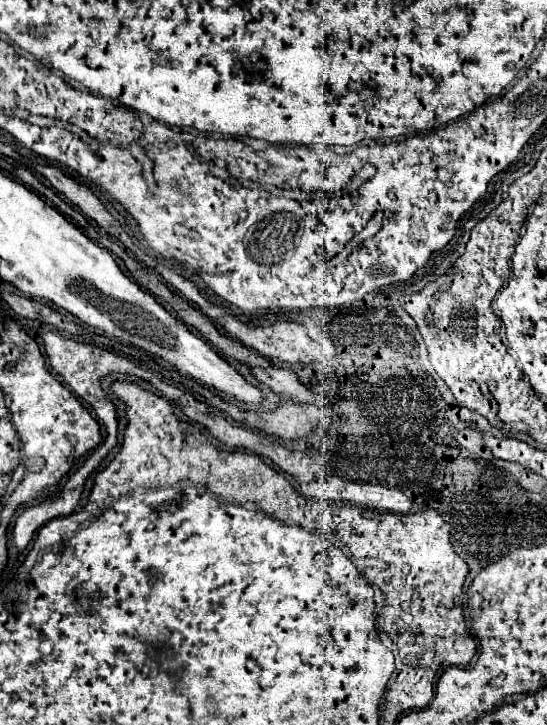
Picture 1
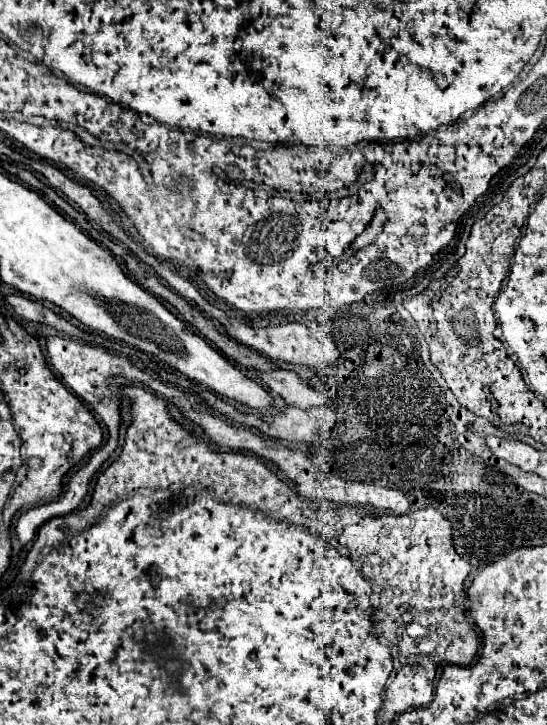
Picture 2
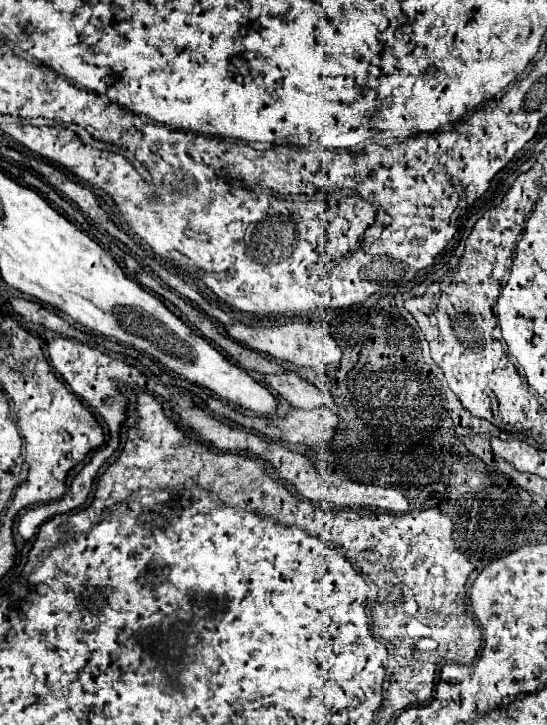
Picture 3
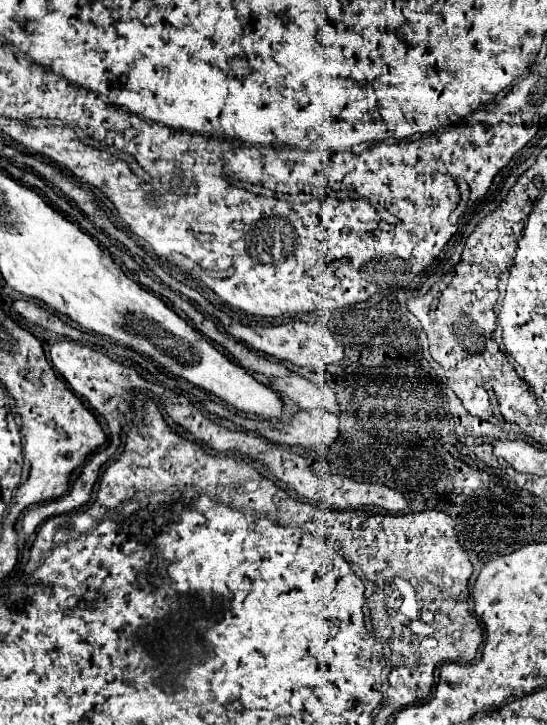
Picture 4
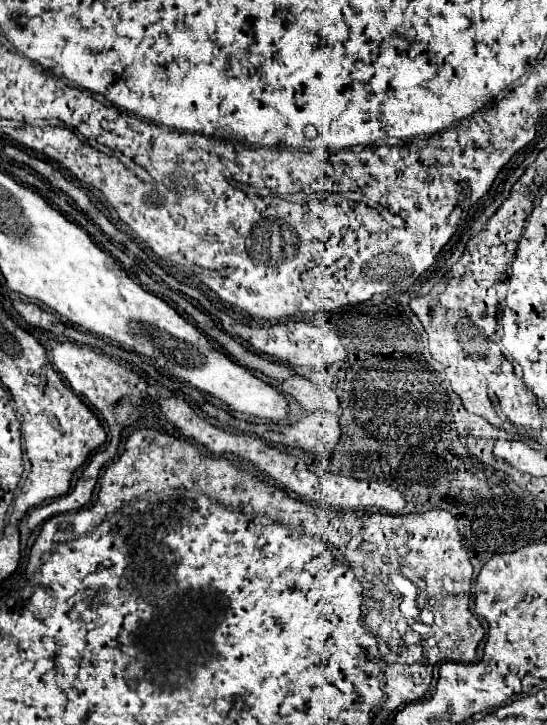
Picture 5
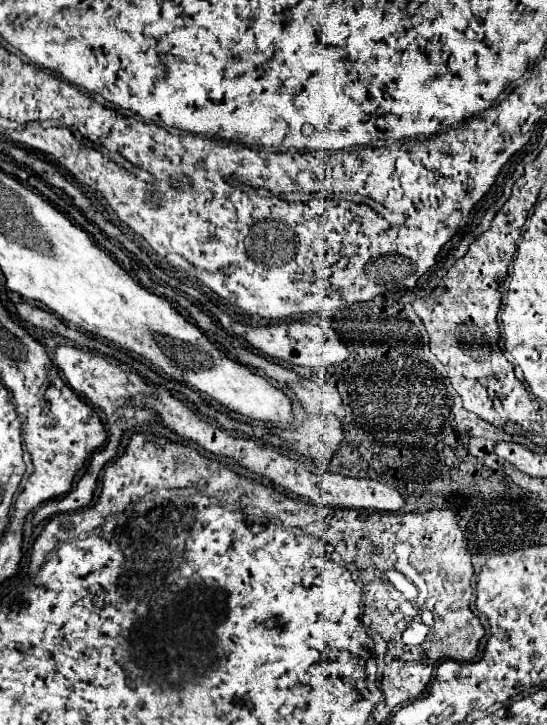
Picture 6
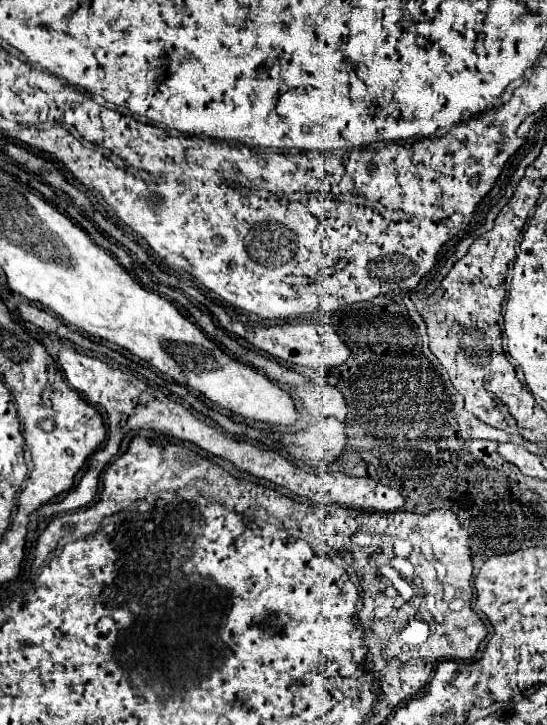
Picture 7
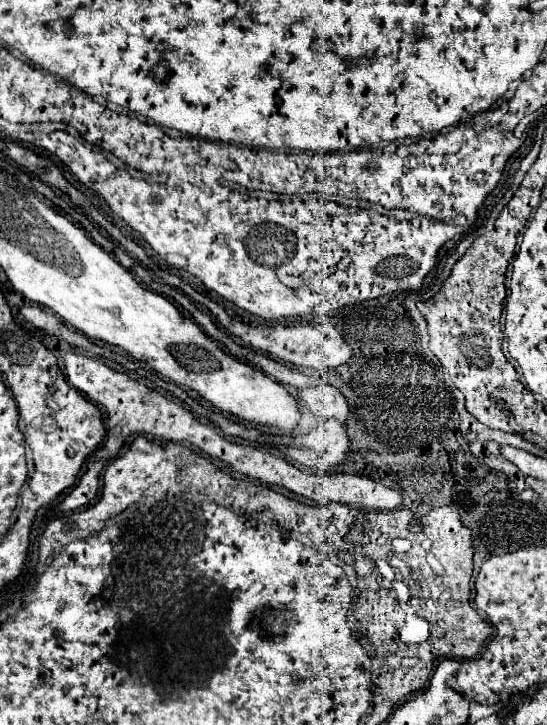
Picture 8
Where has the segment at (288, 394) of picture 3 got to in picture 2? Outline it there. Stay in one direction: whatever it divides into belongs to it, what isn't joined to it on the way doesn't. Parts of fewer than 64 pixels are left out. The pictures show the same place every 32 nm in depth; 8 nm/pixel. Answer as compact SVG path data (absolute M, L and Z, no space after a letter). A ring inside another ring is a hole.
M268 370L260 372L258 378L272 390L278 392L288 404L298 406L298 408L310 408L310 406L324 406L330 404L330 398L322 392L316 392L308 388L296 372L290 370Z

